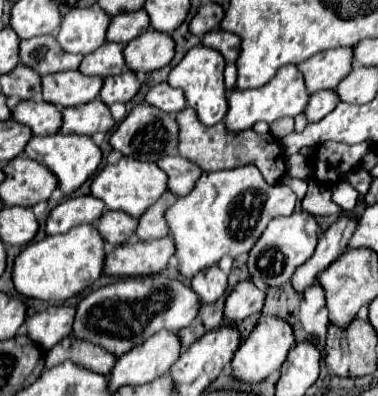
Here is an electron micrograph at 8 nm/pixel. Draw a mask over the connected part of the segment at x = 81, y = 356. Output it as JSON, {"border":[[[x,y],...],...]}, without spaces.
{"border":[[[67,336],[57,346],[47,350],[43,360],[45,368],[53,368],[65,360],[71,360],[73,364],[91,372],[107,374],[107,370],[111,370],[111,362],[115,362],[115,356],[107,354],[107,350],[101,346],[91,346],[91,342],[75,342],[75,338]]]}

